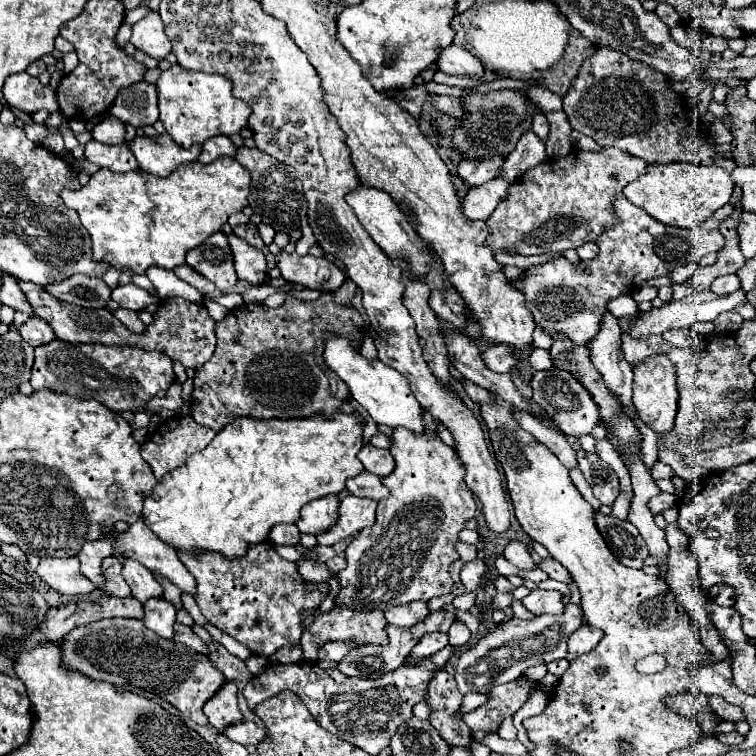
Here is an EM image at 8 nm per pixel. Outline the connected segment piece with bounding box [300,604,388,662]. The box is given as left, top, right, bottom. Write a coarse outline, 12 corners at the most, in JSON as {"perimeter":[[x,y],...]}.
{"perimeter":[[334,604],[300,636],[304,660],[334,642],[388,644],[384,612]]}

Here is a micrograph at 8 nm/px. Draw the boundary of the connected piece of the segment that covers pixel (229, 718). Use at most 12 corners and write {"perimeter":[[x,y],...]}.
{"perimeter":[[234,682],[204,704],[204,714],[218,732],[242,720]]}

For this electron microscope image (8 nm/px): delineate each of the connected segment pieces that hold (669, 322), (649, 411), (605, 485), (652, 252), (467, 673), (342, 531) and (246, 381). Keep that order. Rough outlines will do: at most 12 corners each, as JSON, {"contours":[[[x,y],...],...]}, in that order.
{"contours":[[[744,290],[728,296],[694,292],[642,312],[632,338],[692,328],[746,304]],[[668,354],[632,366],[640,418],[666,434],[678,414]],[[578,450],[578,468],[594,496],[612,506],[618,474],[598,454]],[[616,196],[598,258],[516,282],[550,336],[590,342],[610,298],[722,250],[722,206],[698,228]],[[582,610],[510,618],[454,666],[460,694],[490,692],[566,658]],[[346,496],[340,518],[318,544],[336,542],[372,526],[376,500]],[[332,294],[244,304],[216,324],[192,416],[332,416],[348,386],[324,332],[360,346]]]}

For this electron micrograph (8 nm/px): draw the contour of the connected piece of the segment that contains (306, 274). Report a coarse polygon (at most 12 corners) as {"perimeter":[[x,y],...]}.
{"perimeter":[[276,256],[292,284],[334,292],[346,272],[316,256]]}

